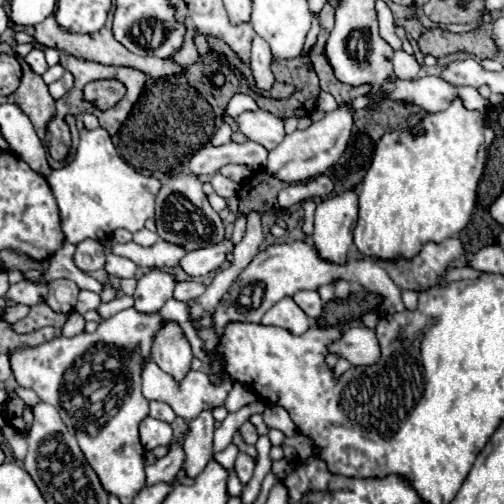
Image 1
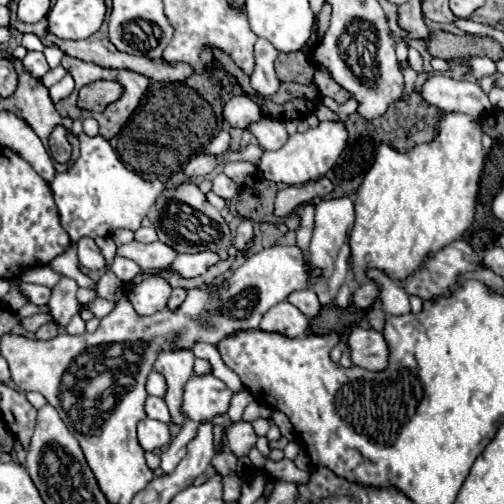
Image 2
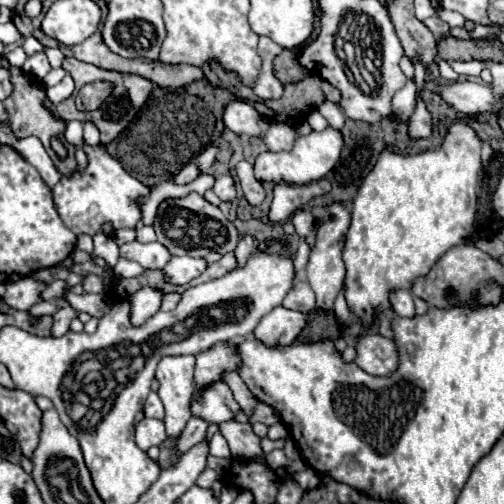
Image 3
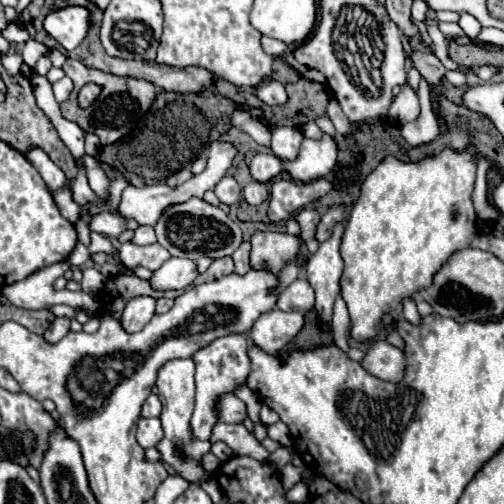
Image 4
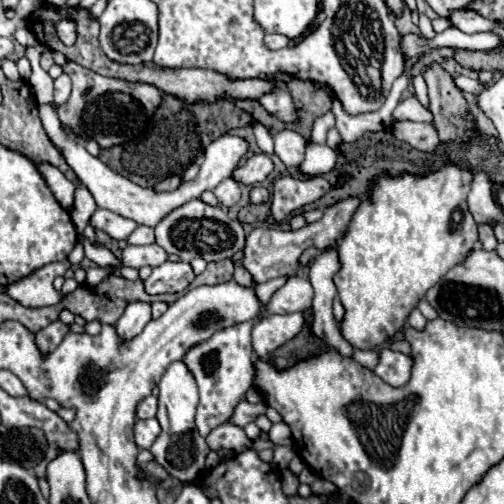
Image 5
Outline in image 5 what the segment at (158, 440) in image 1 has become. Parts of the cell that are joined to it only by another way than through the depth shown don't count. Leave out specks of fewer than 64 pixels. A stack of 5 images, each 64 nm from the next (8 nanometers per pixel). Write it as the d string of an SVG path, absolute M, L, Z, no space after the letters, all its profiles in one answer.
M156 418L150 420L136 420L134 426L134 440L140 448L150 448L154 440L160 436L160 424Z

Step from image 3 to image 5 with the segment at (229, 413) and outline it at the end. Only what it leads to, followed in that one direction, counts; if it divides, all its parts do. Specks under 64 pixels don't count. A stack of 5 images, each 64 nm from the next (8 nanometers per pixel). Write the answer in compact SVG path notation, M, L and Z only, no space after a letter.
M240 400L240 404L232 412L232 420L230 422L236 424L236 426L246 426L248 422L254 422L254 418L258 414L264 414L264 410L266 410L266 404L264 402L250 404L248 400Z

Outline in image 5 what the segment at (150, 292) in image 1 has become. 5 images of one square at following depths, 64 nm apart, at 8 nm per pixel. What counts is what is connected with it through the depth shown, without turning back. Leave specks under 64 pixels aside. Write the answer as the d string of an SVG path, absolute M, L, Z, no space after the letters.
M132 302L126 306L122 318L116 322L116 330L122 338L134 338L152 320L152 306L148 302Z

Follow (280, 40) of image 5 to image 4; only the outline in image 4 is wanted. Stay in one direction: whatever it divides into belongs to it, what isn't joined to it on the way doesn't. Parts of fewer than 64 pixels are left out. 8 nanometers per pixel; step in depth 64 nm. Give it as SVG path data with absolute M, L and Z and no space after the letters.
M262 36L262 48L264 52L268 52L270 56L278 56L278 54L284 54L288 50L288 46L280 40L274 40L270 36Z

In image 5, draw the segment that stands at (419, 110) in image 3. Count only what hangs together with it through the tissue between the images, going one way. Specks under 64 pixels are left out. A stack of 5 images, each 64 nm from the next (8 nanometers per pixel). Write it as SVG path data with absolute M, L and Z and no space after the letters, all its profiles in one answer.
M395 122L391 125L390 131L398 140L408 142L412 148L424 150L424 152L434 152L440 142L436 126L432 122L422 122L422 124Z

